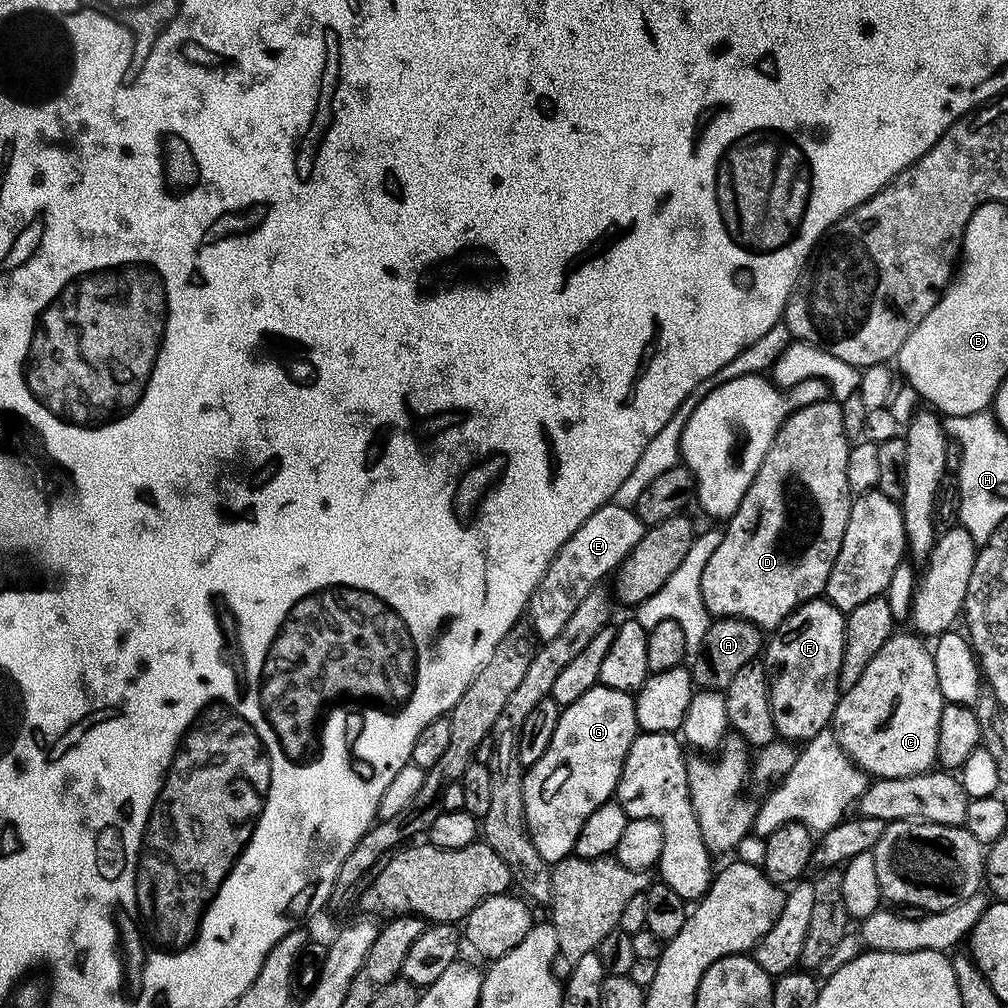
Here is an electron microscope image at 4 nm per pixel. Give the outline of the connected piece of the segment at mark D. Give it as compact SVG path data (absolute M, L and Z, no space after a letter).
M831 398L802 406L785 418L738 510L727 517L728 528L723 529L724 537L718 542L718 550L710 554L706 570L702 570L700 589L709 617L729 616L748 620L761 630L775 630L799 604L824 596L834 558L838 558L838 550L842 550L842 534L846 534L850 503L846 482L849 447L850 439L843 430L842 410Z

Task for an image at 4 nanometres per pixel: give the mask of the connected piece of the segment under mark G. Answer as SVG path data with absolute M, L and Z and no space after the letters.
M598 682L590 690L586 690L582 698L561 707L558 726L554 726L554 738L550 738L546 754L542 754L542 758L538 758L538 762L534 762L534 766L524 774L524 809L528 833L538 854L542 854L547 864L557 864L559 860L573 855L578 834L586 818L590 818L590 814L594 814L598 806L615 797L626 754L637 734L636 701L622 690L607 688Z

